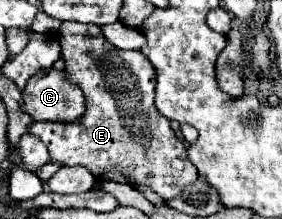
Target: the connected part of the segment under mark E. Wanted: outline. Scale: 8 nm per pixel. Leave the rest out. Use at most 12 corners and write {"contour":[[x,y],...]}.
{"contour":[[62,22],[74,124],[34,122],[64,166],[164,200],[198,180],[154,106],[156,72],[98,24]]}

